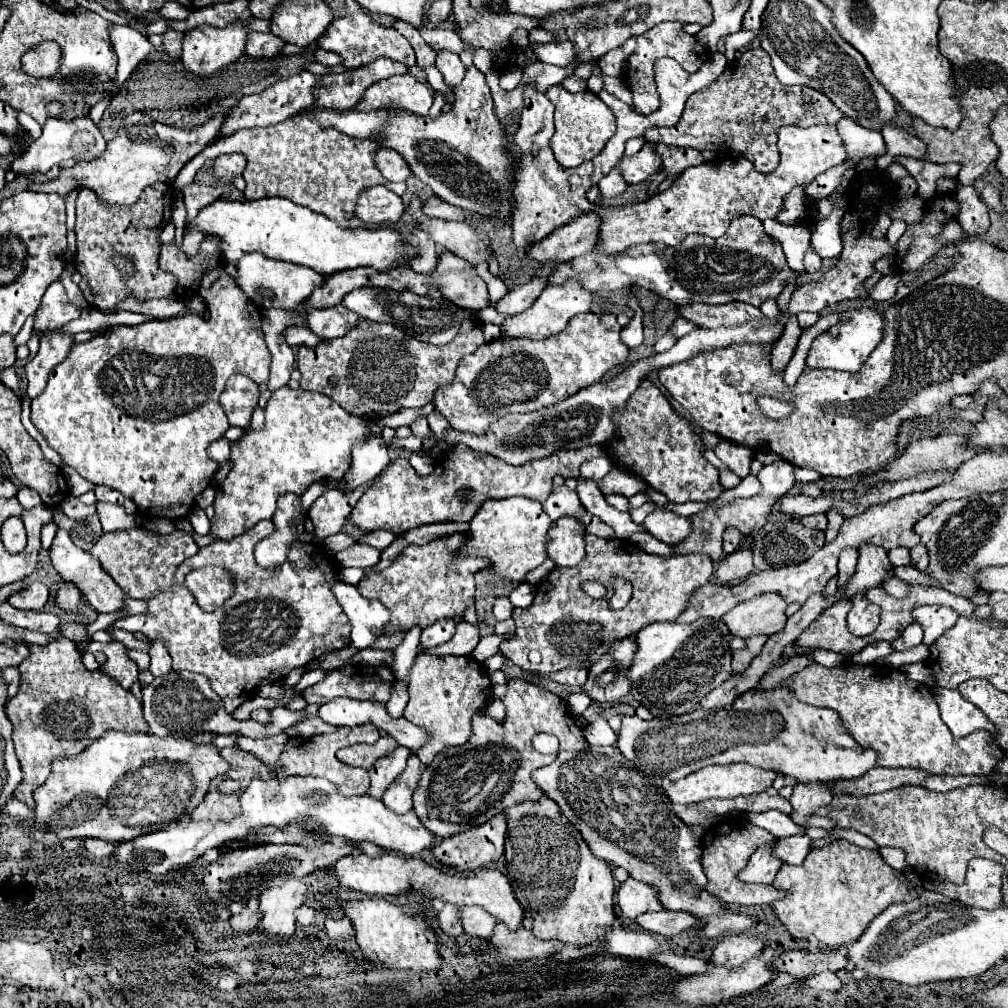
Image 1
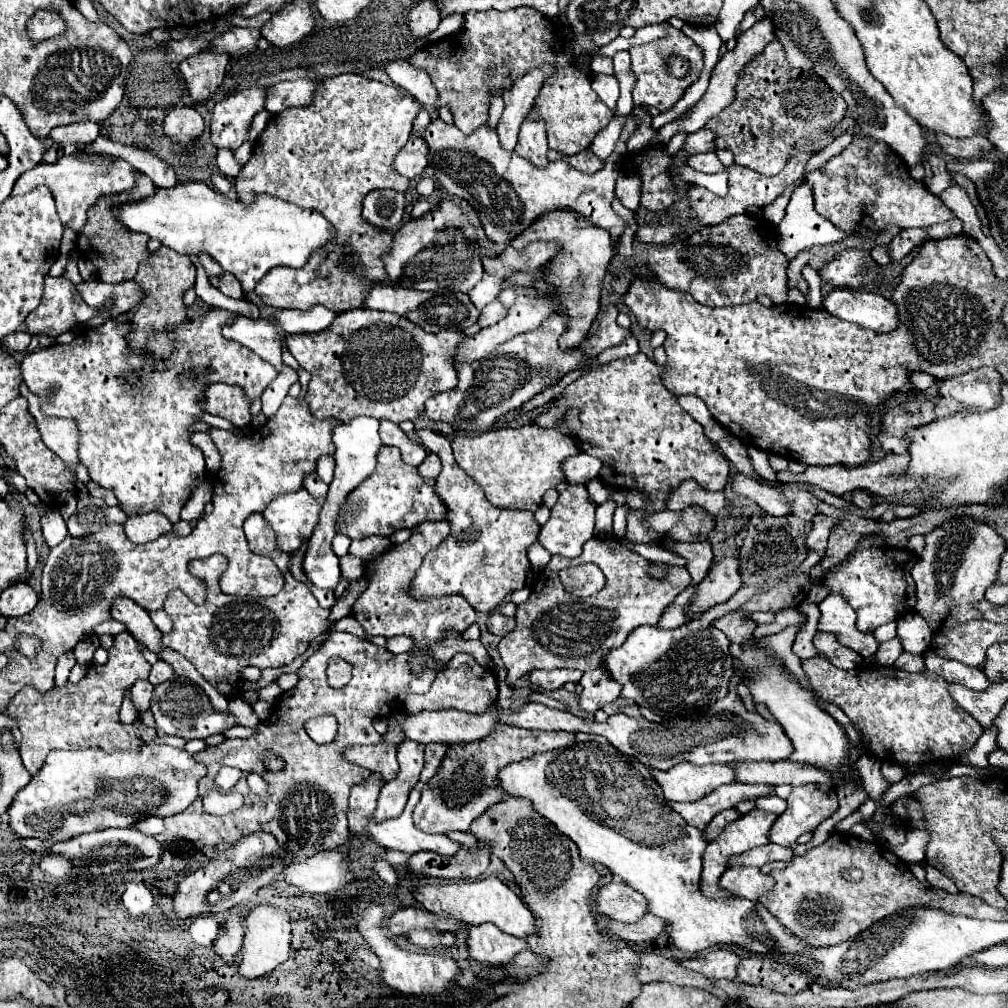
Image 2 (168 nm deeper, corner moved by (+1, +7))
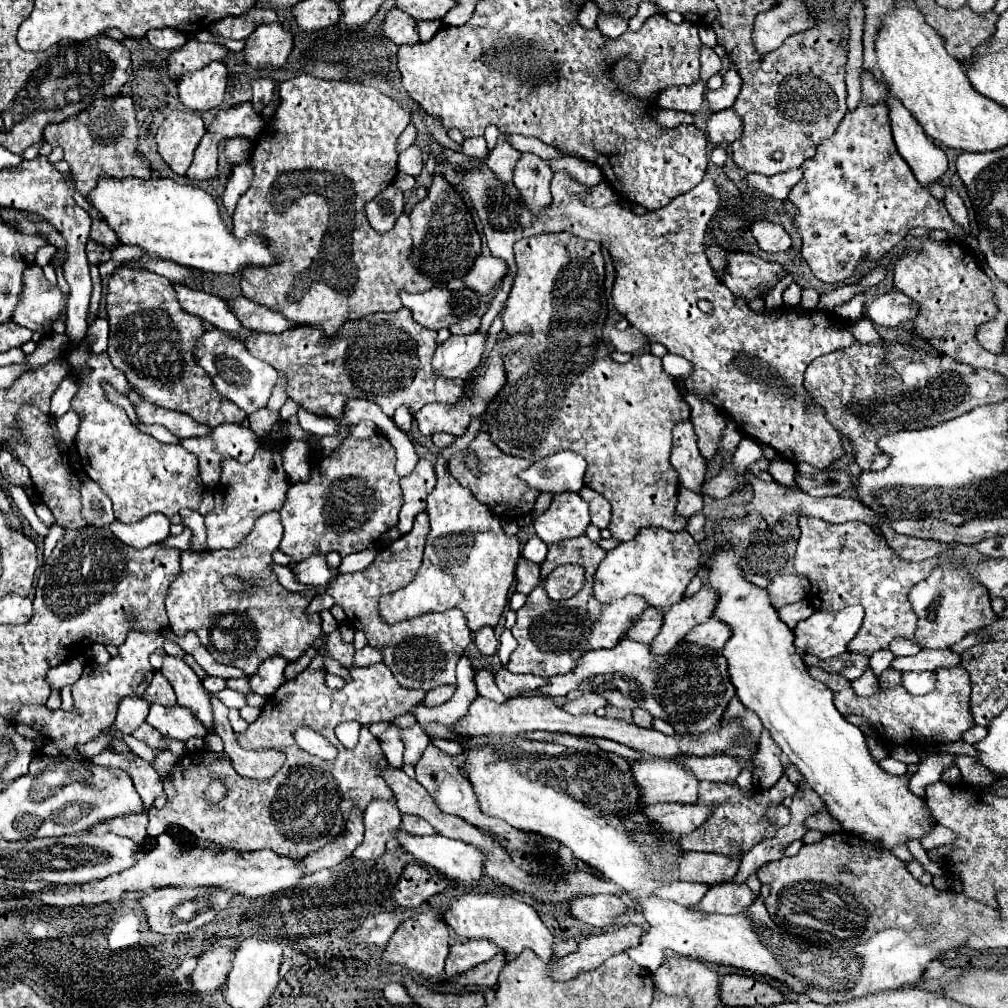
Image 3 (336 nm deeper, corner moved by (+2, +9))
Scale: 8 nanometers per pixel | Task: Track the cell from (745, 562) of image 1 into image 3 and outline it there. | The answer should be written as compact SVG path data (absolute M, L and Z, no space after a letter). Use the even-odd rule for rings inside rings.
M706 582L700 592L694 596L686 596L680 604L674 604L666 616L660 634L652 640L652 650L656 654L670 652L696 624L702 624L712 618L718 592Z

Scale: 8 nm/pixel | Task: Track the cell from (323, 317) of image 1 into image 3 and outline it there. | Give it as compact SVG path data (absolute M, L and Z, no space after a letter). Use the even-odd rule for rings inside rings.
M236 298L228 306L232 306L232 312L238 316L244 328L248 330L258 330L258 332L284 332L292 328L292 320L284 320L280 312L264 308L262 304L256 304L248 298Z

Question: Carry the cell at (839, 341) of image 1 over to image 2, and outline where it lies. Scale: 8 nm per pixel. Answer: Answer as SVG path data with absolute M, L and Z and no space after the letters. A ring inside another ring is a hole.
M835 288L823 298L823 308L837 318L877 332L891 332L899 324L897 306L873 292Z

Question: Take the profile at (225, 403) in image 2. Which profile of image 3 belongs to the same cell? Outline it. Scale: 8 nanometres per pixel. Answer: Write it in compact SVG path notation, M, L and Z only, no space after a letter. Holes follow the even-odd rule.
M122 266L110 276L107 288L108 354L112 364L126 374L144 400L168 410L184 412L212 428L224 422L240 424L246 418L236 404L224 400L224 396L212 388L212 378L194 364L192 352L198 336L204 334L204 324L198 316L180 308L168 278L144 268Z

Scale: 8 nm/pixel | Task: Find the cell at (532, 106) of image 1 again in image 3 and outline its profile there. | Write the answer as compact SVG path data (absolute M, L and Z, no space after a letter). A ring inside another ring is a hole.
M522 152L516 172L514 172L514 184L524 196L524 202L532 210L542 210L550 204L550 180L552 180L552 168L546 160L532 152Z

